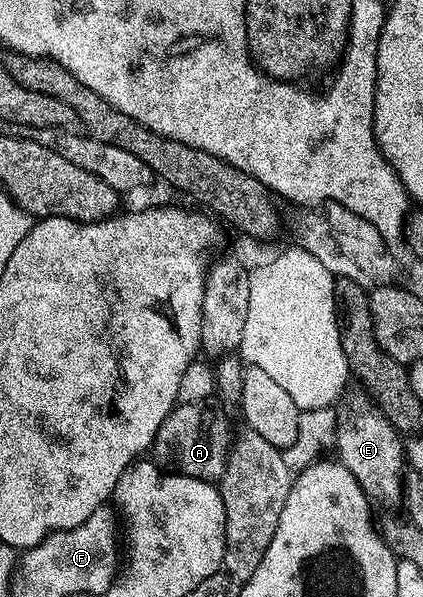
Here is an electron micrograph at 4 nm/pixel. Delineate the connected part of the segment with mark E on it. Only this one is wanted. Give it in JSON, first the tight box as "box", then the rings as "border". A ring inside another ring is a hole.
{"box":[334,404,405,507],"border":[[[368,404],[368,406],[361,407],[360,410],[347,410],[345,412],[343,410],[338,415],[338,431],[334,449],[337,453],[339,452],[337,454],[338,461],[342,462],[345,468],[349,468],[349,472],[353,472],[357,484],[361,484],[361,488],[372,503],[379,505],[380,502],[383,506],[402,507],[403,479],[405,477],[405,442],[400,431],[396,430],[395,426],[383,415],[380,409]]]}

